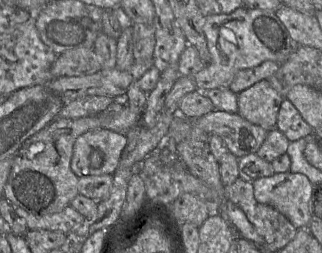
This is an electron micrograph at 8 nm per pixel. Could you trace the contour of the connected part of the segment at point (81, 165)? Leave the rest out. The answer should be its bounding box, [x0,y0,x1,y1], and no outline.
[71,129,126,177]

